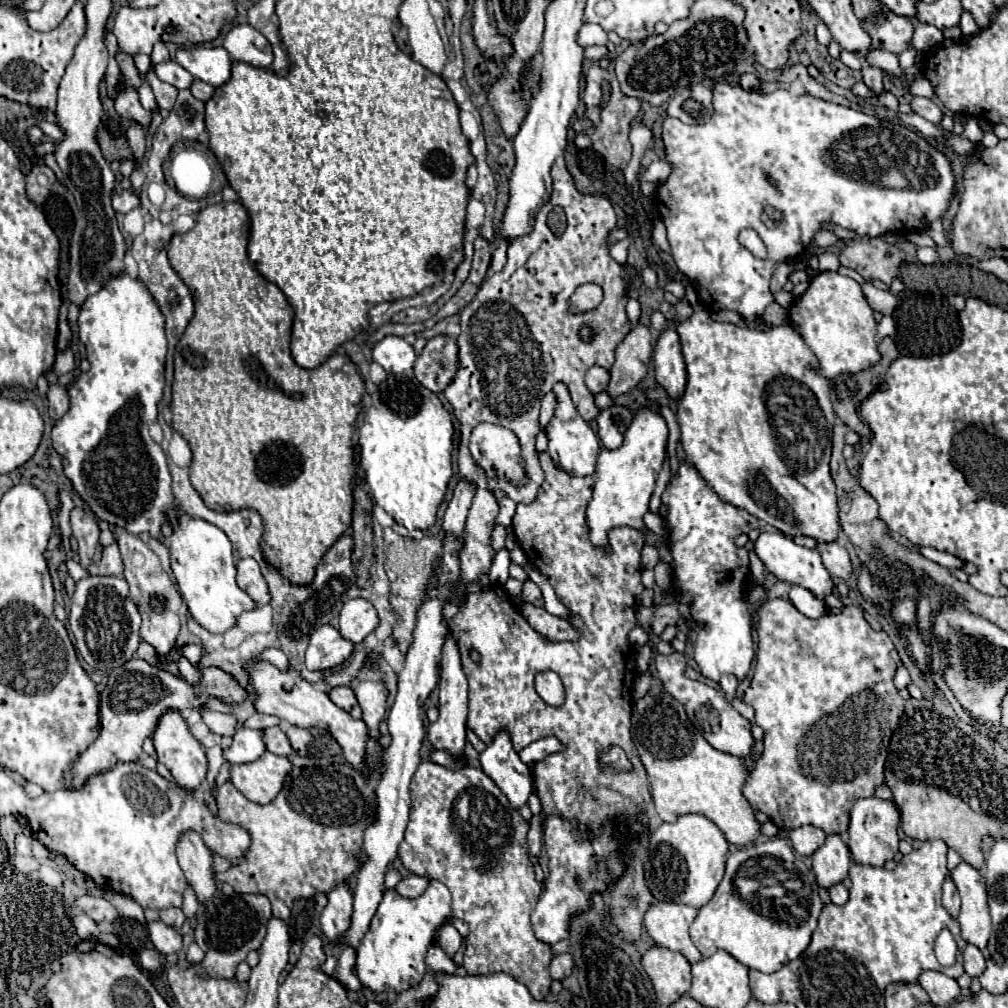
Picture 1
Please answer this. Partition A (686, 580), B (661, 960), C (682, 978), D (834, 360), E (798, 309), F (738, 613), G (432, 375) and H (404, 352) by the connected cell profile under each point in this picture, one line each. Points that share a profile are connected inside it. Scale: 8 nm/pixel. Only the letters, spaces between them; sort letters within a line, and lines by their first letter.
A F
B C
D E
G
H

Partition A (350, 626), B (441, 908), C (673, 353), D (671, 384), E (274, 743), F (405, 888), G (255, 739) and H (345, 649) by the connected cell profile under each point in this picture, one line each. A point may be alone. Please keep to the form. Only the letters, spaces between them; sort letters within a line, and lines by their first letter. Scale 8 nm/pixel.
A
B
C D
E
F
G
H

